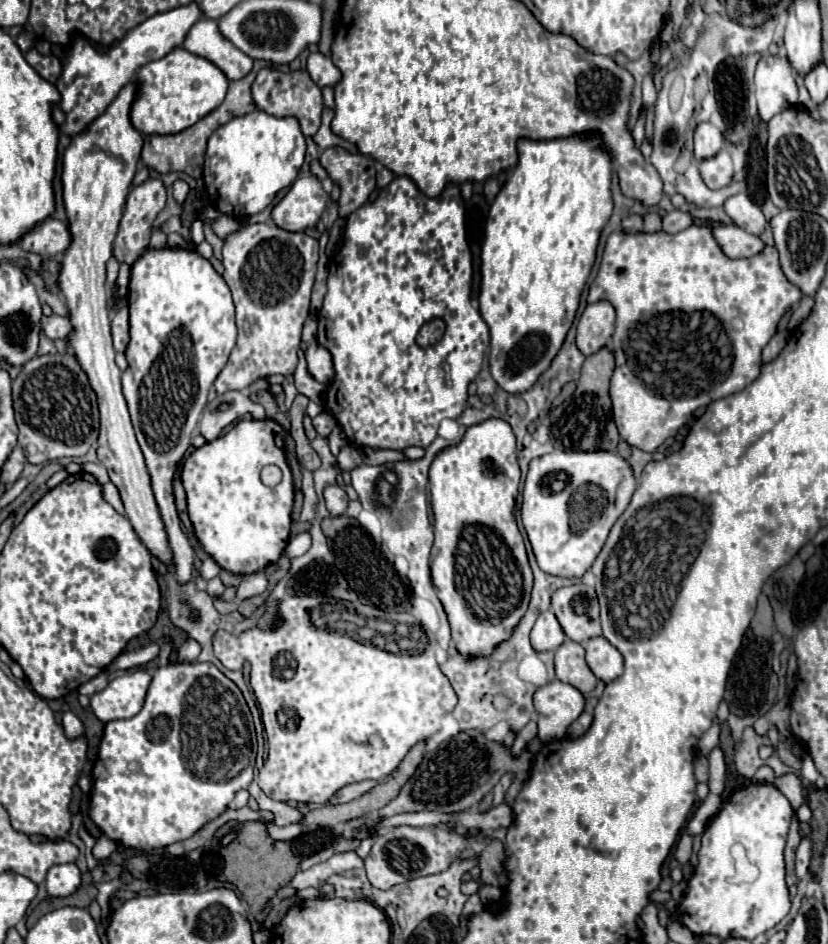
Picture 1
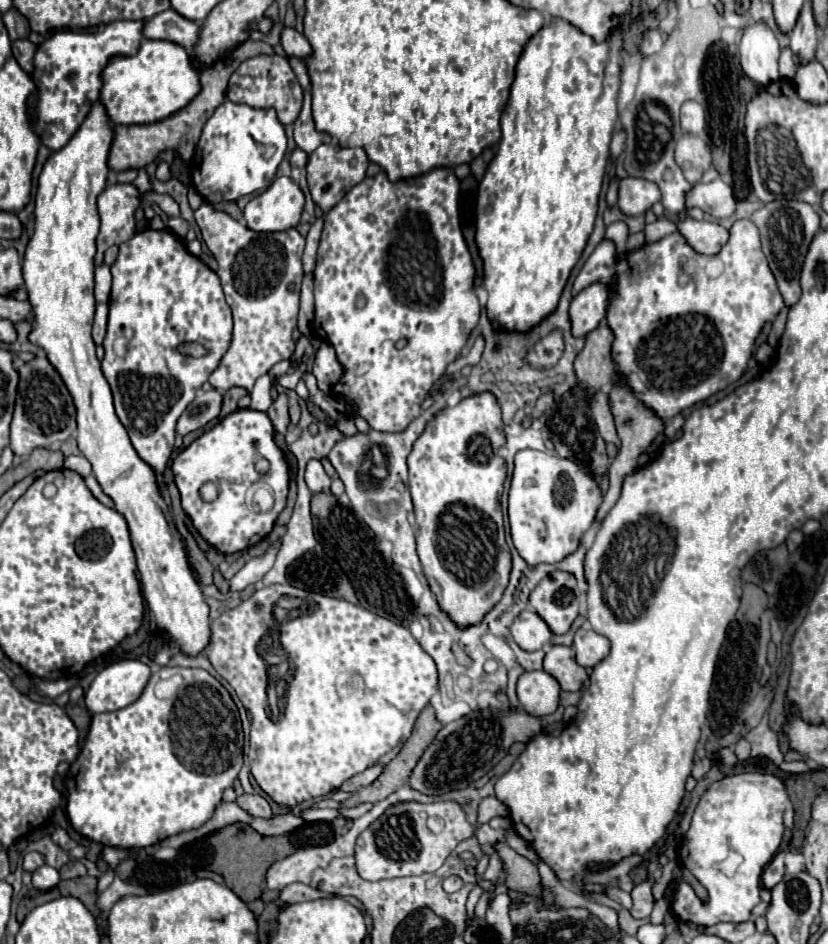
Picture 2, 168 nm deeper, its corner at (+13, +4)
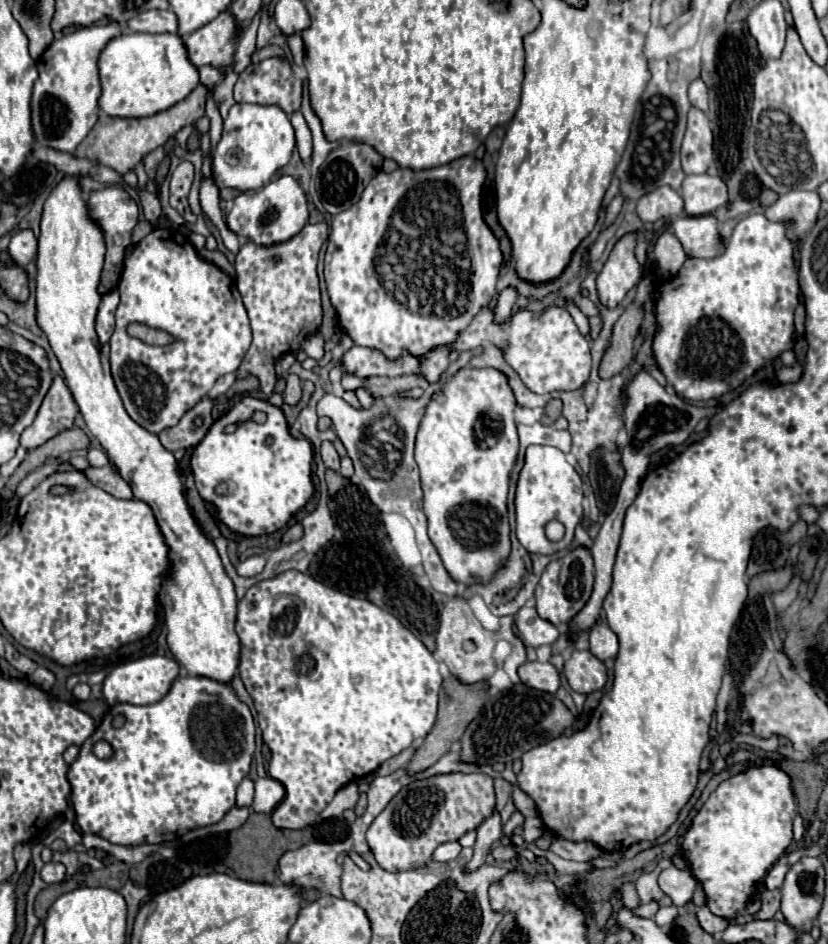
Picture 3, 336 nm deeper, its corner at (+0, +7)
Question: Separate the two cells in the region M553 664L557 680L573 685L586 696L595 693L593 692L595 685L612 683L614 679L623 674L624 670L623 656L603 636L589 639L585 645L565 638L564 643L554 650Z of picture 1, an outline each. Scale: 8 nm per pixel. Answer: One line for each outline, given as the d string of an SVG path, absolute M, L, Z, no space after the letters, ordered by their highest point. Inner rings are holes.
M605 637L589 639L584 648L586 663L601 685L612 683L623 674L623 656Z
M565 638L564 643L554 650L553 664L557 680L573 685L586 696L595 693L595 685L600 685L586 663L584 645L577 641Z

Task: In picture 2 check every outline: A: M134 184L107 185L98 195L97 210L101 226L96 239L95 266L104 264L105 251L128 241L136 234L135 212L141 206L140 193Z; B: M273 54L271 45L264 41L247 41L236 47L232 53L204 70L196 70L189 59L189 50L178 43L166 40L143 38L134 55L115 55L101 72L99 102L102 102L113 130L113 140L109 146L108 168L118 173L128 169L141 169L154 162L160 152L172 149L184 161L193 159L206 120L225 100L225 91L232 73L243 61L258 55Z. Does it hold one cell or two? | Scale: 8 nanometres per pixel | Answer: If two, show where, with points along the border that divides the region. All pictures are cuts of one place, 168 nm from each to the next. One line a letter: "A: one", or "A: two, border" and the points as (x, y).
A: one
B: two, border (200, 71), (198, 73), (199, 90), (178, 110), (153, 122), (111, 124)

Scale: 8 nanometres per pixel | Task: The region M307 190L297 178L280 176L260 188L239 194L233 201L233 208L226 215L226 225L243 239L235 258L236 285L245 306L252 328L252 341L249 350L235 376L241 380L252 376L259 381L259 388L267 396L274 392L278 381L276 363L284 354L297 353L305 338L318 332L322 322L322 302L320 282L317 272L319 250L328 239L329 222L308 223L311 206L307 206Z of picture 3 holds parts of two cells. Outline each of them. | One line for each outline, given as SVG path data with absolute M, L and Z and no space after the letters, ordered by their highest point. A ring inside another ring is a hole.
M280 176L260 188L239 194L233 201L233 208L226 215L226 225L243 240L251 240L255 244L268 245L285 242L308 224L307 190L304 190L297 178Z
M329 222L308 223L301 232L285 242L260 245L242 240L235 258L236 285L252 328L249 350L235 376L241 380L252 376L267 396L278 381L276 363L284 354L297 353L305 338L318 332L322 322L320 282L317 272L319 250L328 239Z

